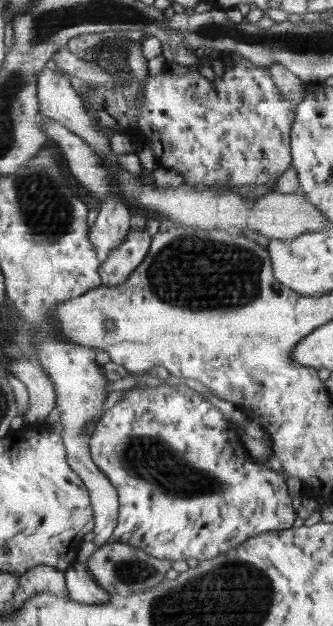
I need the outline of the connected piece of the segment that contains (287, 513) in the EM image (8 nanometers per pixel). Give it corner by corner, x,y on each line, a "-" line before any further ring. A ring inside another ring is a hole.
160,385
124,391
120,403
99,419
90,441
93,459
118,489
119,523
111,541
138,547
160,560
195,558
200,563
240,546
253,536
292,528
298,514
288,492
286,475
270,468
267,463
260,466
252,462
240,442
236,442
232,482
230,450
232,430
236,427
234,422
224,417
220,408
186,385

